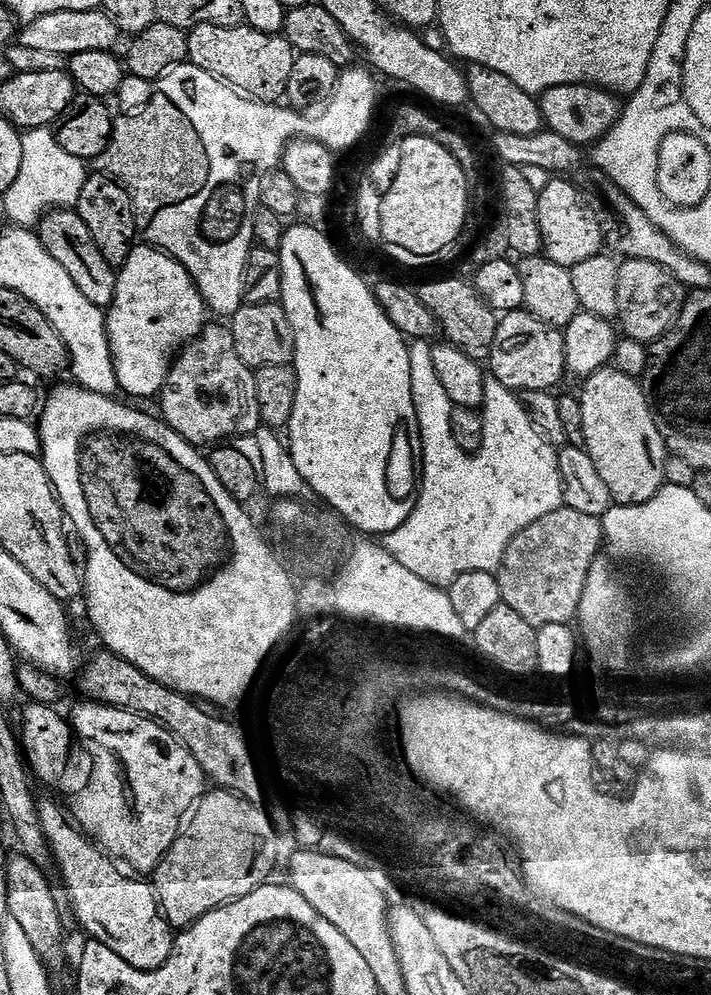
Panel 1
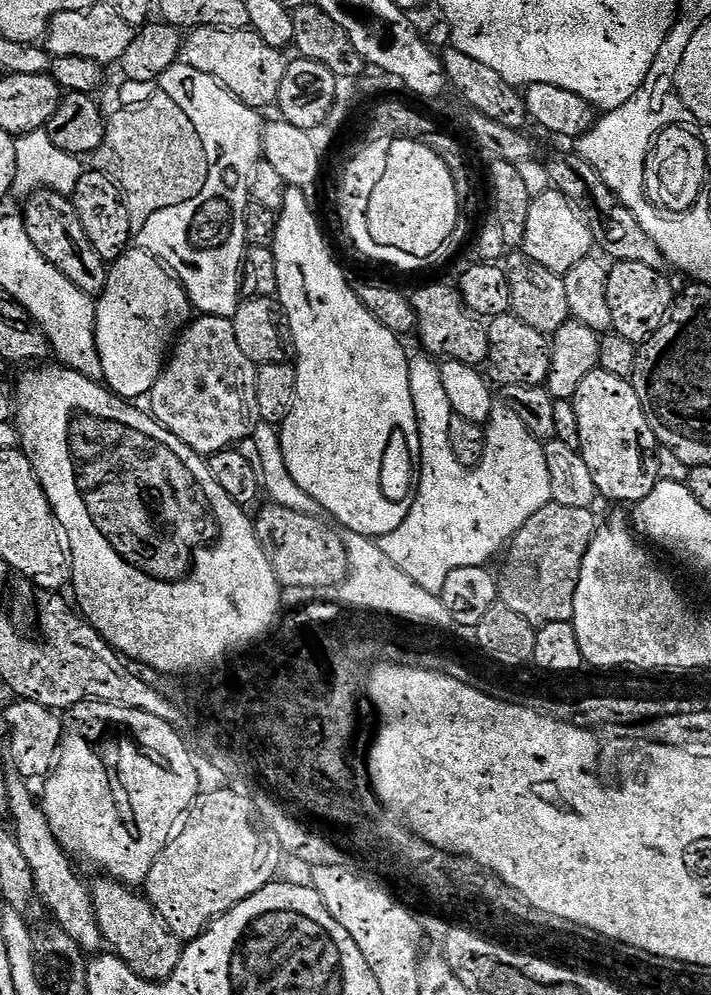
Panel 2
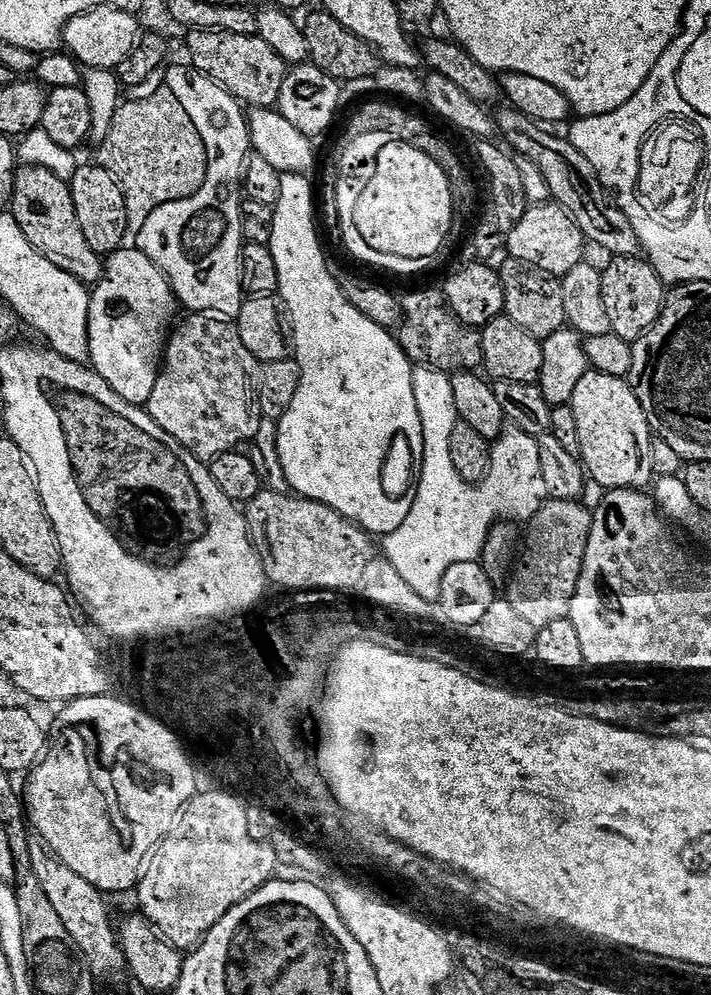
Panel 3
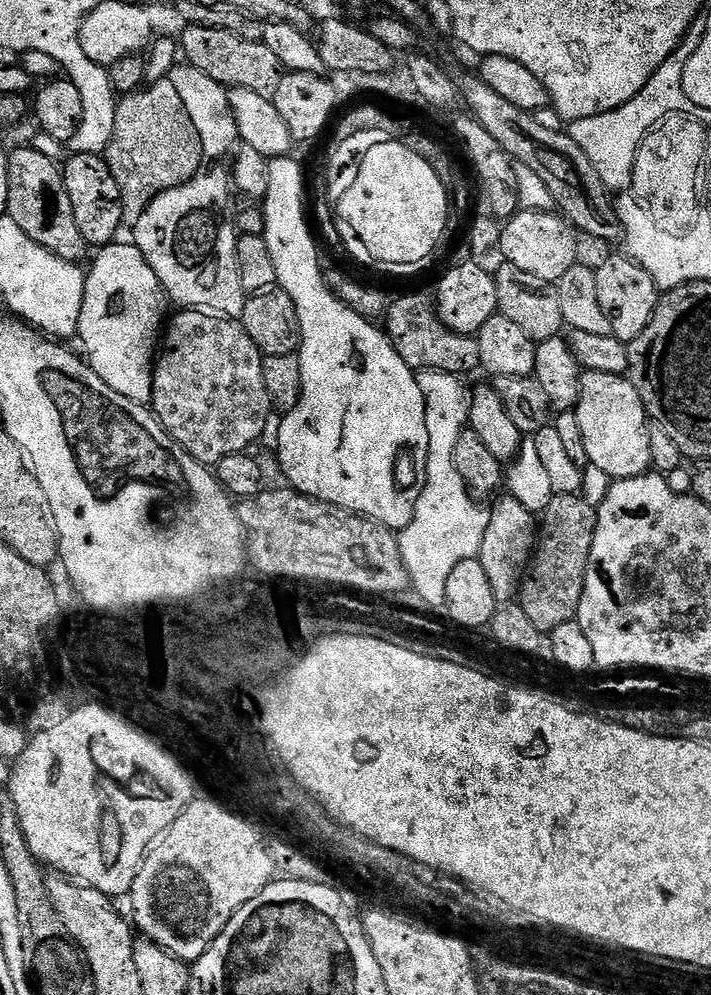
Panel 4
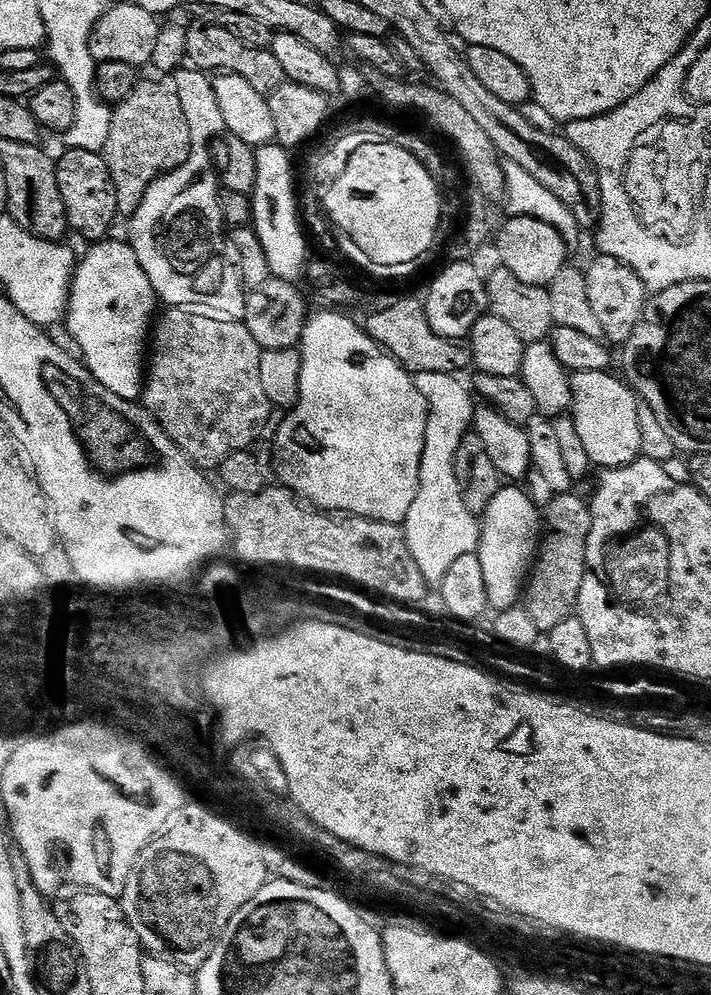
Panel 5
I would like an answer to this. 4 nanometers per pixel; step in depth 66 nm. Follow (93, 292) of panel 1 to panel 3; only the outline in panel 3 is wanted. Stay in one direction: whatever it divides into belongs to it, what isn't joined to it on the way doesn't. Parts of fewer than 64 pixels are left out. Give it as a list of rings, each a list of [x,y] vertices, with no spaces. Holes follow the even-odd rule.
[[[24,164],[17,167],[12,191],[10,215],[22,226],[22,234],[43,256],[50,258],[58,270],[66,270],[85,286],[94,286],[104,273],[104,260],[86,242],[82,226],[78,226],[78,214],[74,210],[74,198],[69,181],[42,166]]]

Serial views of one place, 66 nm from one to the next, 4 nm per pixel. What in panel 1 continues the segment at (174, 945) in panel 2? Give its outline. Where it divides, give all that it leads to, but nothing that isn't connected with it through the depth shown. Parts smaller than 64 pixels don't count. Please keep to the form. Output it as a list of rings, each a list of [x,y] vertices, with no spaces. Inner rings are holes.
[[[41,799],[38,805],[48,850],[51,859],[60,863],[60,876],[77,922],[91,939],[110,946],[130,966],[143,972],[161,968],[172,953],[174,929],[160,911],[153,885],[125,871],[95,840],[85,836],[73,817],[54,801]]]

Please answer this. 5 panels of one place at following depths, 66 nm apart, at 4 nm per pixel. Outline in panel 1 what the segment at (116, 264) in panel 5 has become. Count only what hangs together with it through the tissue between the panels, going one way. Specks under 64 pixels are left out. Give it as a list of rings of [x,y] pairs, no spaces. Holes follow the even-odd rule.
[[[140,242],[116,273],[116,289],[112,305],[106,309],[106,323],[120,392],[156,398],[180,349],[204,328],[206,305],[188,271],[173,256]]]

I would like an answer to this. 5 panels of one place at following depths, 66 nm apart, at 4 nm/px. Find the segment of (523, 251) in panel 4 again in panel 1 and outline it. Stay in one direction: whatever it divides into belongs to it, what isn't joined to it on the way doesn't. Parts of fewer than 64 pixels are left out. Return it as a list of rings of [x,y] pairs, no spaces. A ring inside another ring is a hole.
[[[568,178],[549,179],[548,185],[538,193],[538,210],[536,225],[540,227],[540,243],[543,255],[550,262],[558,262],[558,266],[571,270],[578,262],[586,262],[586,258],[594,258],[605,251],[604,235],[600,229],[600,221],[592,215],[587,207],[580,205],[582,192],[575,188]]]

